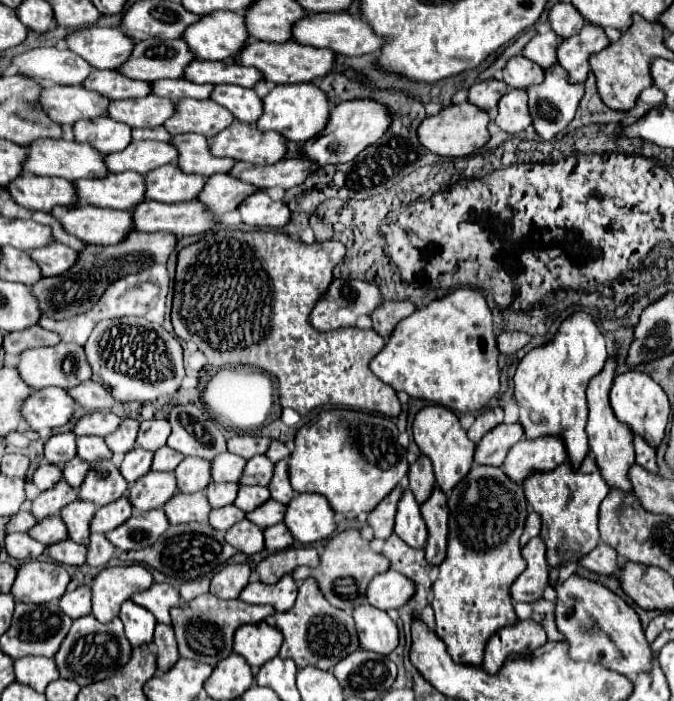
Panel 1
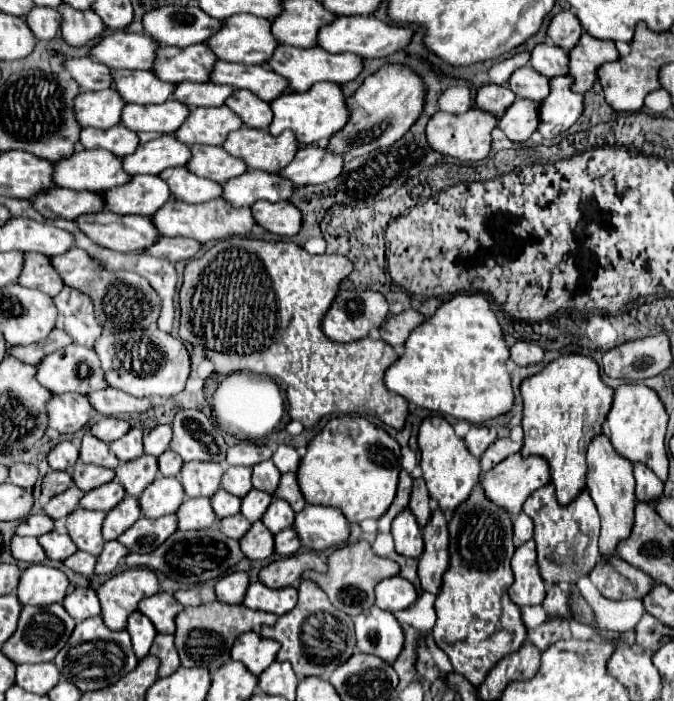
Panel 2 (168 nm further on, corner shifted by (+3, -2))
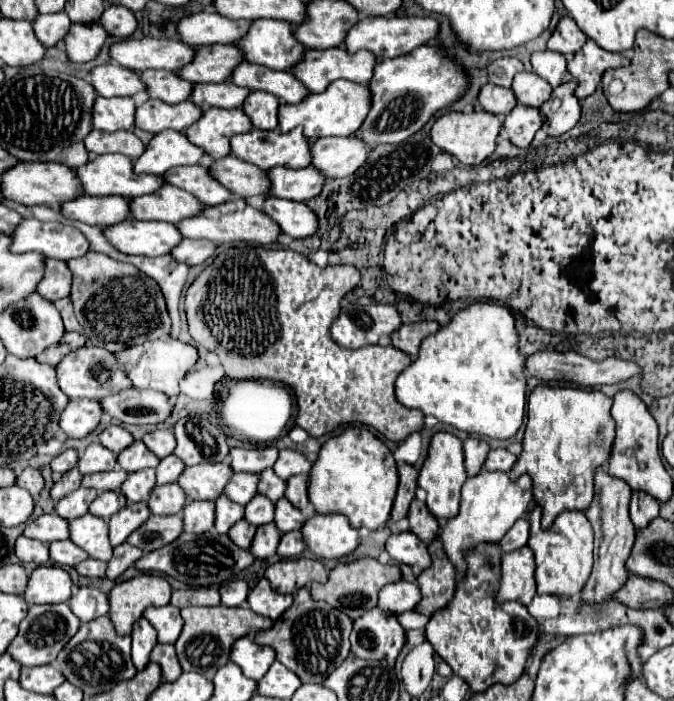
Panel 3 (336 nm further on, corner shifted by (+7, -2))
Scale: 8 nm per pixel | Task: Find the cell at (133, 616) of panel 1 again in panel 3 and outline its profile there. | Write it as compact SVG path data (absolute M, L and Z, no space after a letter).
M138 618L132 630L132 662L138 670L142 670L148 664L154 644L156 644L156 630L146 622L146 618Z

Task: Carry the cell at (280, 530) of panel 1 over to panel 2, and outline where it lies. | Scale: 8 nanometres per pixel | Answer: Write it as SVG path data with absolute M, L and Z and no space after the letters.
M282 530L280 534L274 536L274 540L276 540L276 554L280 556L292 556L302 546L296 530Z

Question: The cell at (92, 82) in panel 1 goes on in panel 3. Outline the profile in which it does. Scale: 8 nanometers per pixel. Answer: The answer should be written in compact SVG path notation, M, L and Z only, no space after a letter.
M144 70L140 72L140 80L148 86L148 98L164 100L166 104L178 104L188 100L192 92L192 82L180 80L174 72L168 70Z

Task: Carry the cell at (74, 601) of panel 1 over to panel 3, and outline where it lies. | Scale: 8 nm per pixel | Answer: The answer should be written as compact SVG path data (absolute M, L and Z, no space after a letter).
M88 586L78 588L70 596L68 606L80 618L80 622L90 622L90 620L94 620L98 616L108 614L108 598L106 598L106 594L96 590L96 588L88 588Z

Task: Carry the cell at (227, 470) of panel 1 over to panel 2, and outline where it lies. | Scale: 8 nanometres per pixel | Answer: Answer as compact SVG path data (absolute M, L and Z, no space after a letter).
M228 468L222 478L222 488L238 498L244 498L252 490L252 468Z

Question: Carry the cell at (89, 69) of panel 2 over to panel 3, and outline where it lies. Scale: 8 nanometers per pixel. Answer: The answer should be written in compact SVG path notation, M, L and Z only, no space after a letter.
M104 64L90 70L90 84L100 96L134 96L136 92L144 90L138 74L118 66L118 64Z

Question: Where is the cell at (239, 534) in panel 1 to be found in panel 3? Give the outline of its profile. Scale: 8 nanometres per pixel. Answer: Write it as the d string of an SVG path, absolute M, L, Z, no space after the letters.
M270 522L270 524L264 524L264 526L258 526L256 530L256 536L252 540L252 546L250 546L250 554L254 558L270 558L276 554L276 548L278 548L278 542L280 542L280 532L276 530L276 526Z

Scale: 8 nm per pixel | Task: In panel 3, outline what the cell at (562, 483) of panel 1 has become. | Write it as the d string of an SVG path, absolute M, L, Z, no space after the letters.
M532 504L528 510L530 520L530 540L528 546L536 556L536 584L538 594L552 594L552 596L576 596L582 592L590 570L592 570L592 524L588 524L586 512L564 512L556 518L556 522L548 528L540 528L540 506Z

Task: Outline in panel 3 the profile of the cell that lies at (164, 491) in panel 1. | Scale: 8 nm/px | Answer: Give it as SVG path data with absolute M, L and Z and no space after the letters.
M162 484L148 496L148 508L152 514L178 514L186 504L186 494L178 484Z

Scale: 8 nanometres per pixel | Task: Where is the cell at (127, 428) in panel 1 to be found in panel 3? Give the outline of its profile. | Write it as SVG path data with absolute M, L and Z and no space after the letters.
M134 440L132 446L124 448L118 454L118 464L126 470L126 472L136 472L142 468L156 468L158 466L158 458L144 446L142 440Z

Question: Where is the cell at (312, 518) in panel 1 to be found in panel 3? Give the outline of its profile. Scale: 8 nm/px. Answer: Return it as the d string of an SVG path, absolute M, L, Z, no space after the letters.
M312 514L300 528L306 546L318 558L342 558L358 546L358 532L342 514Z

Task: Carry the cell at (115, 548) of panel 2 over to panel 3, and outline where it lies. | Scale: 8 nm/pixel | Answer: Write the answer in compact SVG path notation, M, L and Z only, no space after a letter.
M128 542L116 546L114 552L112 552L112 558L110 558L110 562L108 562L108 568L106 568L106 578L116 580L116 578L118 578L128 566L132 566L140 556L142 556L142 552L140 552L138 548L134 548L134 546L130 546Z

